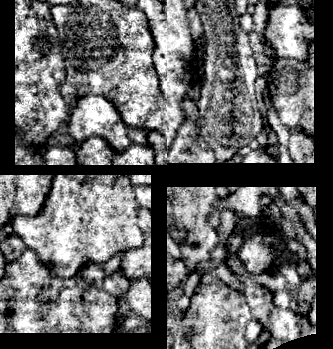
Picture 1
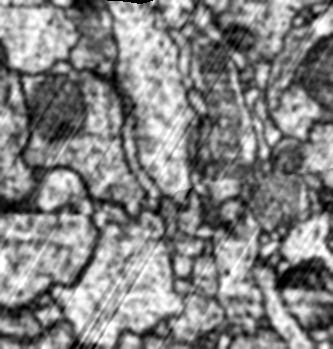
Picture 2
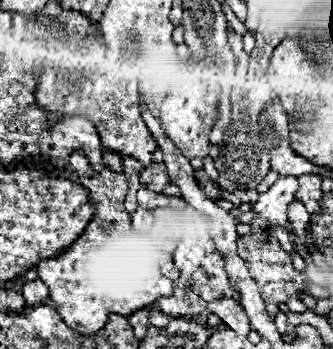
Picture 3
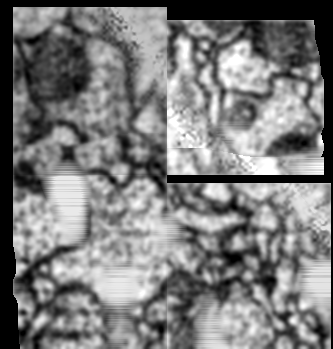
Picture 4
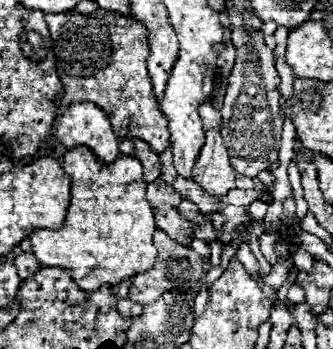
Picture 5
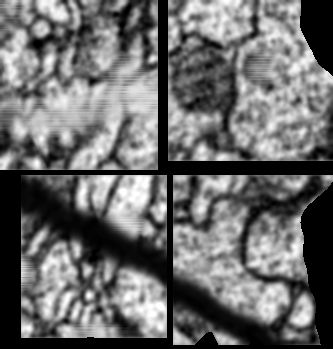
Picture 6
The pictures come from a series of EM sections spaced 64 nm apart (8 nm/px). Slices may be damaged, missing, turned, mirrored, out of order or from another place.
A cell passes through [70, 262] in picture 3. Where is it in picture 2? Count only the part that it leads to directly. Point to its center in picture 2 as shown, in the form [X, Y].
[128, 285]

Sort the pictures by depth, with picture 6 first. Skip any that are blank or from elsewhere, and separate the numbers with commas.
6, 4, 5, 1, 2, 3

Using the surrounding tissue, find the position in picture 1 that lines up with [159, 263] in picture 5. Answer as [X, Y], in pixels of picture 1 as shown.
[143, 247]

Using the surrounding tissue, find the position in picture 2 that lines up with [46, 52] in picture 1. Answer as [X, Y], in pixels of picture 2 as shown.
[15, 125]

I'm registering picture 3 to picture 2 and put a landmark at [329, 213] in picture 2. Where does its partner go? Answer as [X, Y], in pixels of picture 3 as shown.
[292, 184]

